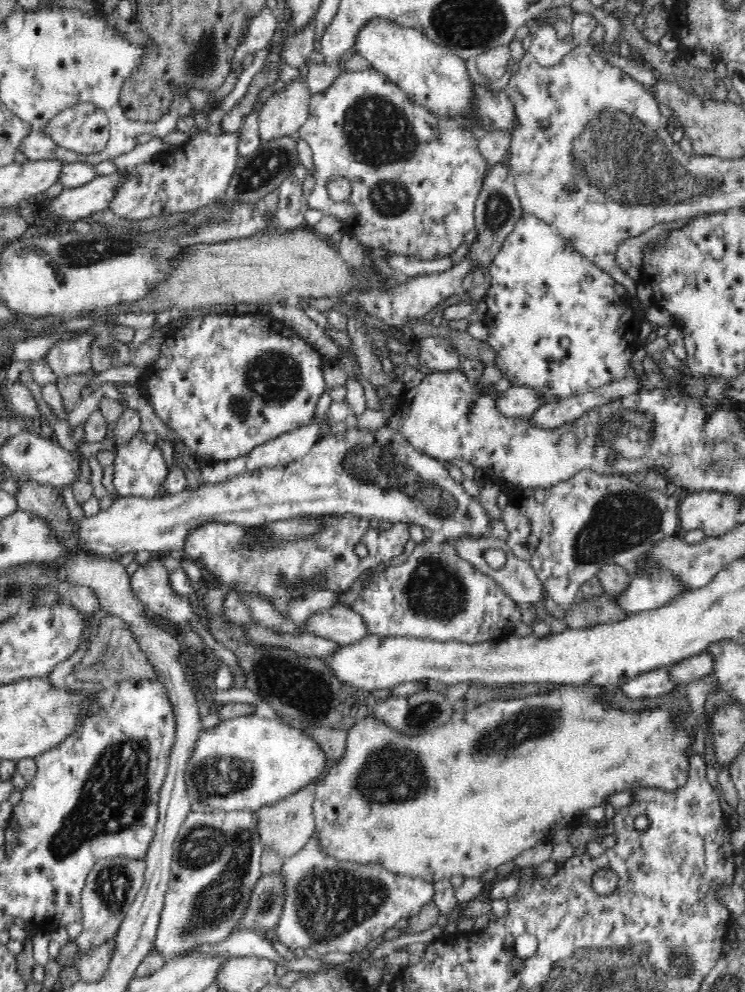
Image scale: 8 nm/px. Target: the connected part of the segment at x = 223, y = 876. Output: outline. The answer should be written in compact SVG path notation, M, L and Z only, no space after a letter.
M190 811L183 820L172 852L170 884L163 897L162 912L155 933L154 952L174 958L192 951L196 945L214 944L236 932L244 920L252 890L260 880L263 845L258 834L258 815L254 811Z

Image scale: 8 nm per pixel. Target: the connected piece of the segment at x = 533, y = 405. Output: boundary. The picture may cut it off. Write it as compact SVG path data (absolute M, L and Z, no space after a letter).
M510 386L503 392L498 407L506 416L529 417L546 404L543 396L529 386Z

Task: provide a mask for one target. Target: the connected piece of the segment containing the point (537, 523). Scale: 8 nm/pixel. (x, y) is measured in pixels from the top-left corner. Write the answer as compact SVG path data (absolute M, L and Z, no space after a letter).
M586 469L550 488L516 487L509 490L508 503L501 510L500 516L509 532L508 546L519 560L531 565L548 596L553 601L556 600L558 605L572 605L584 582L591 580L592 576L598 576L598 572L594 572L594 564L596 568L616 564L637 576L639 570L636 563L639 558L648 553L662 538L680 534L678 510L682 492L668 496L665 491L633 483L627 475L602 475Z

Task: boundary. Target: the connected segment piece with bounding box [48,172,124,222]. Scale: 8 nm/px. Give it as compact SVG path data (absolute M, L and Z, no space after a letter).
M122 173L98 175L94 180L78 188L64 188L60 195L52 198L48 218L74 222L78 218L90 218L109 209L116 188L124 182Z

